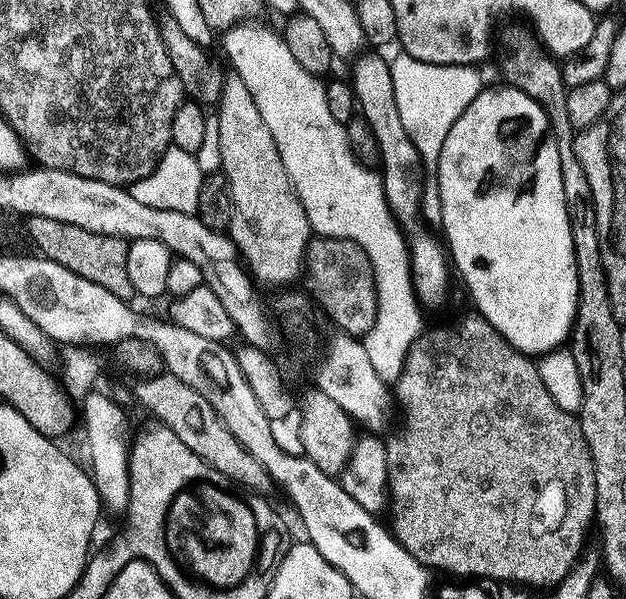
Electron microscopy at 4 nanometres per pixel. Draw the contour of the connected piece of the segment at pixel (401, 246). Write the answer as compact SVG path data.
M247 21L231 28L223 38L224 49L234 65L233 70L246 83L256 107L262 114L262 119L266 121L268 129L276 139L280 157L283 158L295 193L303 203L313 234L324 239L356 242L368 255L377 285L377 319L362 342L369 360L372 361L372 367L380 374L380 379L388 385L397 384L412 345L426 329L422 317L424 311L414 288L407 236L391 213L391 207L386 200L383 176L358 162L350 147L346 127L340 121L336 121L336 117L329 112L327 86L317 76L299 65L294 55L290 53L286 40L278 31L276 33L256 22L258 21Z

